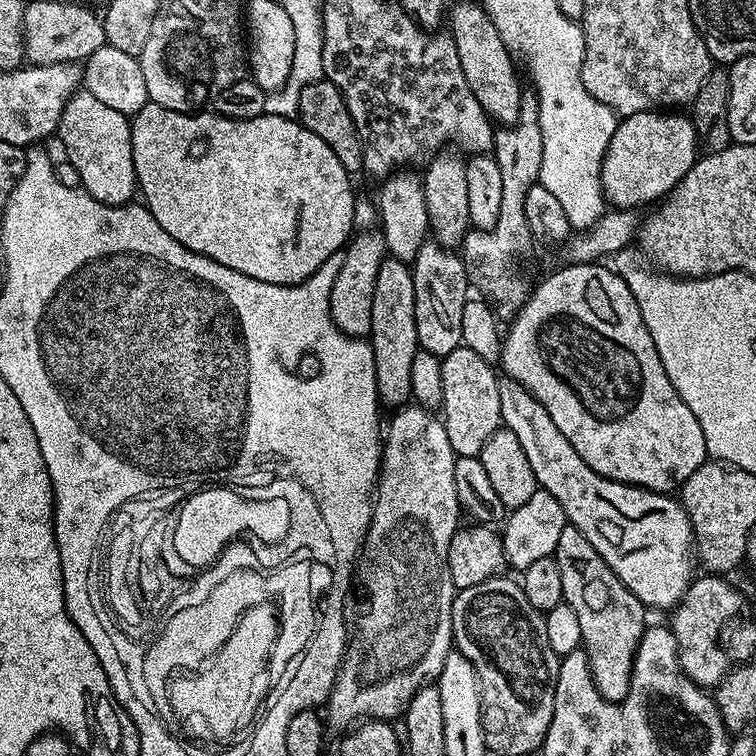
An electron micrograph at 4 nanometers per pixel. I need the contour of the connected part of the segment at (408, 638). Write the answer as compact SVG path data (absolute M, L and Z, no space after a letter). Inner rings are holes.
M404 406L397 412L400 413L386 424L380 474L374 489L372 521L363 542L368 556L358 564L365 573L368 584L366 596L371 604L367 616L360 623L357 639L351 640L344 649L344 659L326 701L327 727L340 733L351 729L354 722L392 722L395 716L396 719L403 717L410 698L414 698L420 688L438 679L442 666L446 666L446 658L454 650L452 603L458 590L450 578L448 551L450 538L454 538L462 517L454 490L457 454L446 438L444 421L439 415L419 406Z

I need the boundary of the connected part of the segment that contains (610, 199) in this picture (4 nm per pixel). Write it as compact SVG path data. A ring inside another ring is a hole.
M657 110L626 116L617 123L613 138L605 150L600 178L604 199L613 209L640 210L643 204L650 204L654 200L663 201L676 184L686 178L690 166L694 166L698 158L698 137L691 119L687 115L679 116L680 114L676 110Z

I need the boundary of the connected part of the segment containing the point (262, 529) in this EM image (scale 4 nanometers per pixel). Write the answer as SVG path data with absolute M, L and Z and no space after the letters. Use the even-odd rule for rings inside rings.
M206 492L196 496L196 500L184 508L176 533L176 546L185 560L193 564L207 563L216 554L217 548L238 531L253 527L264 539L277 539L285 533L287 522L288 508L284 508L284 504L280 504L280 508L259 502L244 504L240 496L228 496L228 492Z

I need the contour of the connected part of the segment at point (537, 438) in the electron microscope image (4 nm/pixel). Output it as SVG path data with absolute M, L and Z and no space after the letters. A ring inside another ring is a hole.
M507 378L500 380L498 386L498 402L502 402L502 424L503 427L514 430L518 437L518 443L526 454L534 470L534 478L537 485L543 491L554 494L558 498L558 506L562 506L565 521L571 527L577 528L598 550L598 554L614 570L619 580L639 598L645 606L652 608L665 608L671 610L679 604L680 599L686 594L686 590L692 585L694 573L698 568L694 559L694 541L692 539L692 519L683 503L675 495L663 492L651 492L649 488L637 488L634 484L623 484L617 480L606 478L595 472L566 442L566 434L554 426L554 418L546 414L546 406L542 406L529 392L525 391L517 380Z

